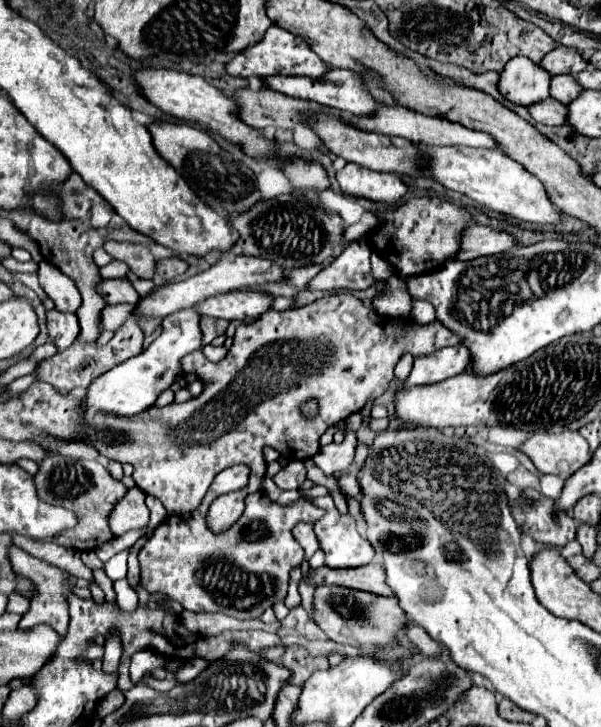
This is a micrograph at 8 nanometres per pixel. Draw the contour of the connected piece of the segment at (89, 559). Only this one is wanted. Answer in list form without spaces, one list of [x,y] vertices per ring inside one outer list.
[[[84,551],[81,554],[81,559],[84,564],[91,570],[104,569],[104,563],[96,556],[95,551]]]

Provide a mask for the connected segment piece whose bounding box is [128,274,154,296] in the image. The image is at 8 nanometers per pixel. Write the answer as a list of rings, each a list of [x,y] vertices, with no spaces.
[[[128,274],[128,280],[130,280],[130,284],[136,288],[136,292],[138,292],[140,296],[148,294],[148,292],[154,288],[154,280],[142,280],[142,278],[138,278],[136,274]]]

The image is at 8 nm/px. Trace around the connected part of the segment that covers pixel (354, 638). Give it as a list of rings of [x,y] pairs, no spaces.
[[[316,586],[314,622],[334,642],[340,644],[378,644],[386,646],[398,640],[400,628],[408,622],[394,596],[376,596],[362,590],[342,586]]]

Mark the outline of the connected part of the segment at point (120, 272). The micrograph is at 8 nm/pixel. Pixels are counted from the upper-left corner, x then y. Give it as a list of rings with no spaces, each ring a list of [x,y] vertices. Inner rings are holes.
[[[113,260],[100,268],[100,275],[103,279],[123,278],[126,277],[129,271],[127,264],[119,260]]]

